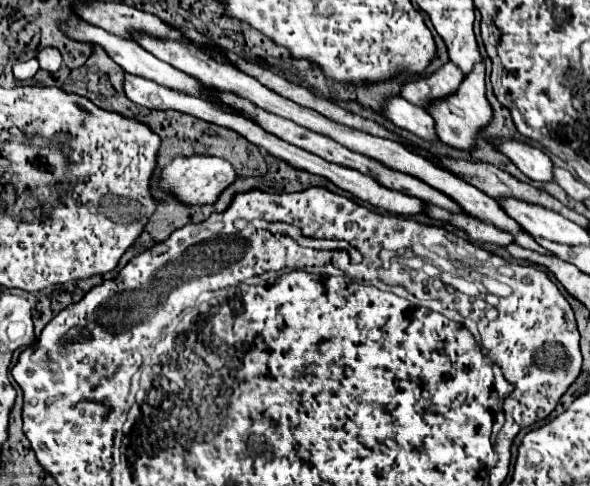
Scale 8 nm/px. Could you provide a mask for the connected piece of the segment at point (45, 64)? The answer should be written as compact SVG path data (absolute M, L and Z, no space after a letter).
M44 48L38 52L36 60L40 62L40 68L46 72L56 72L62 66L62 56L56 48Z

